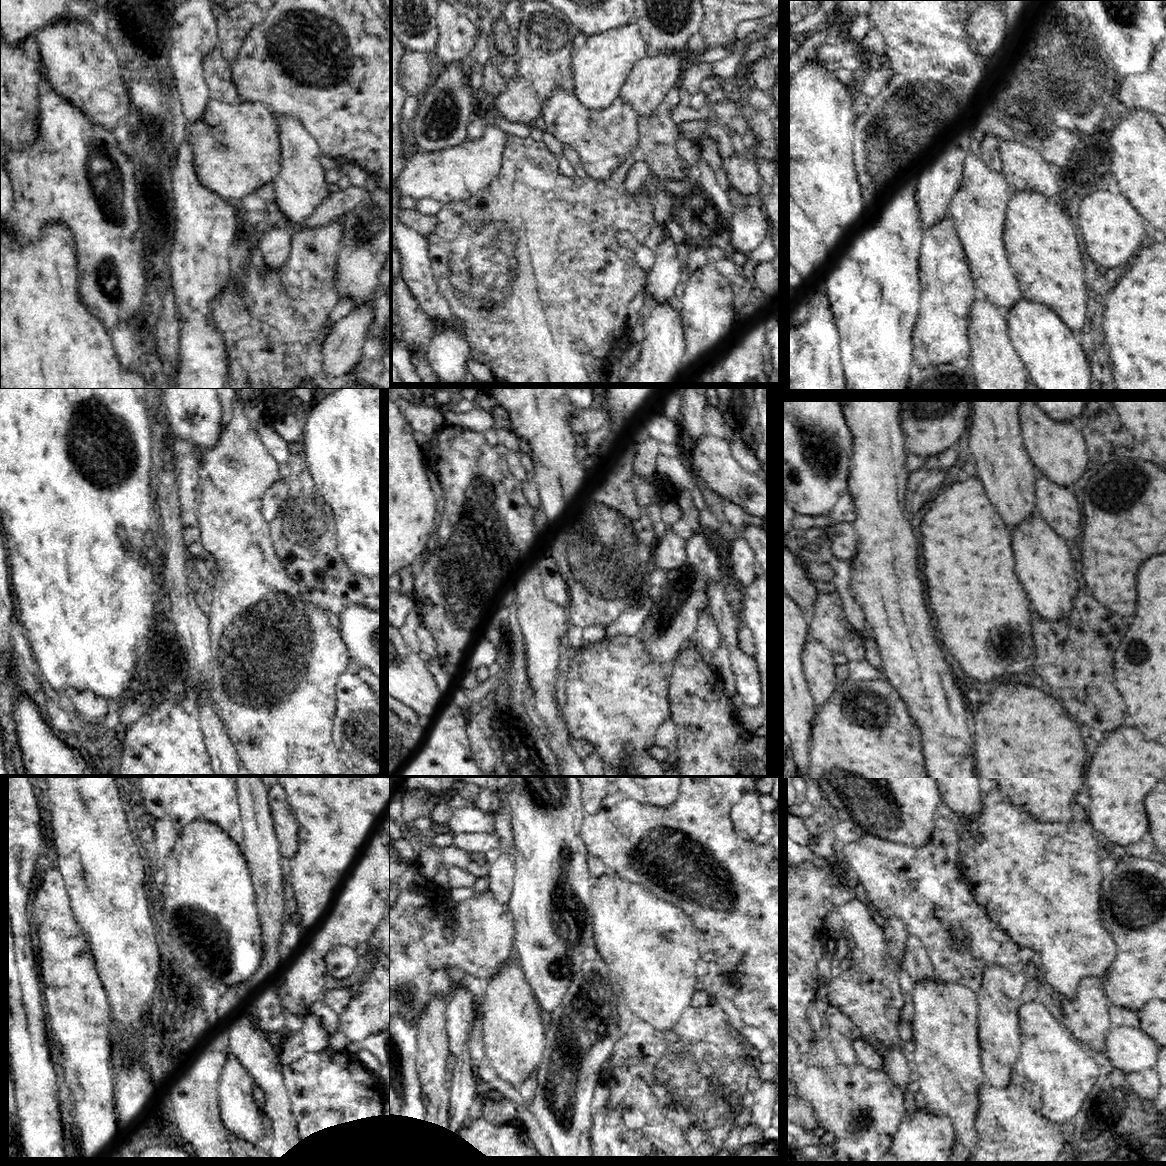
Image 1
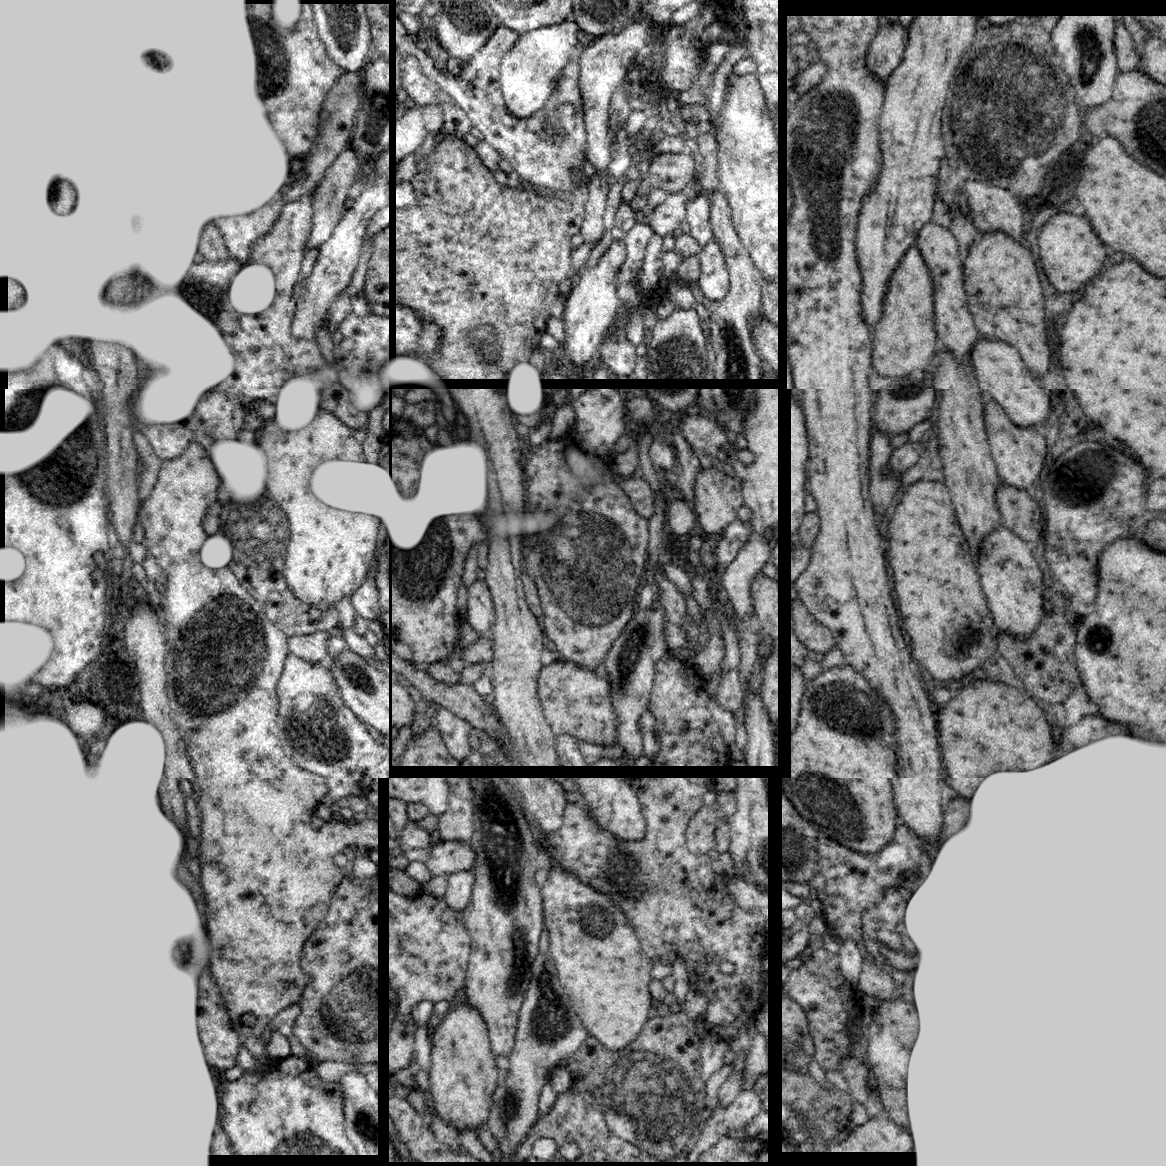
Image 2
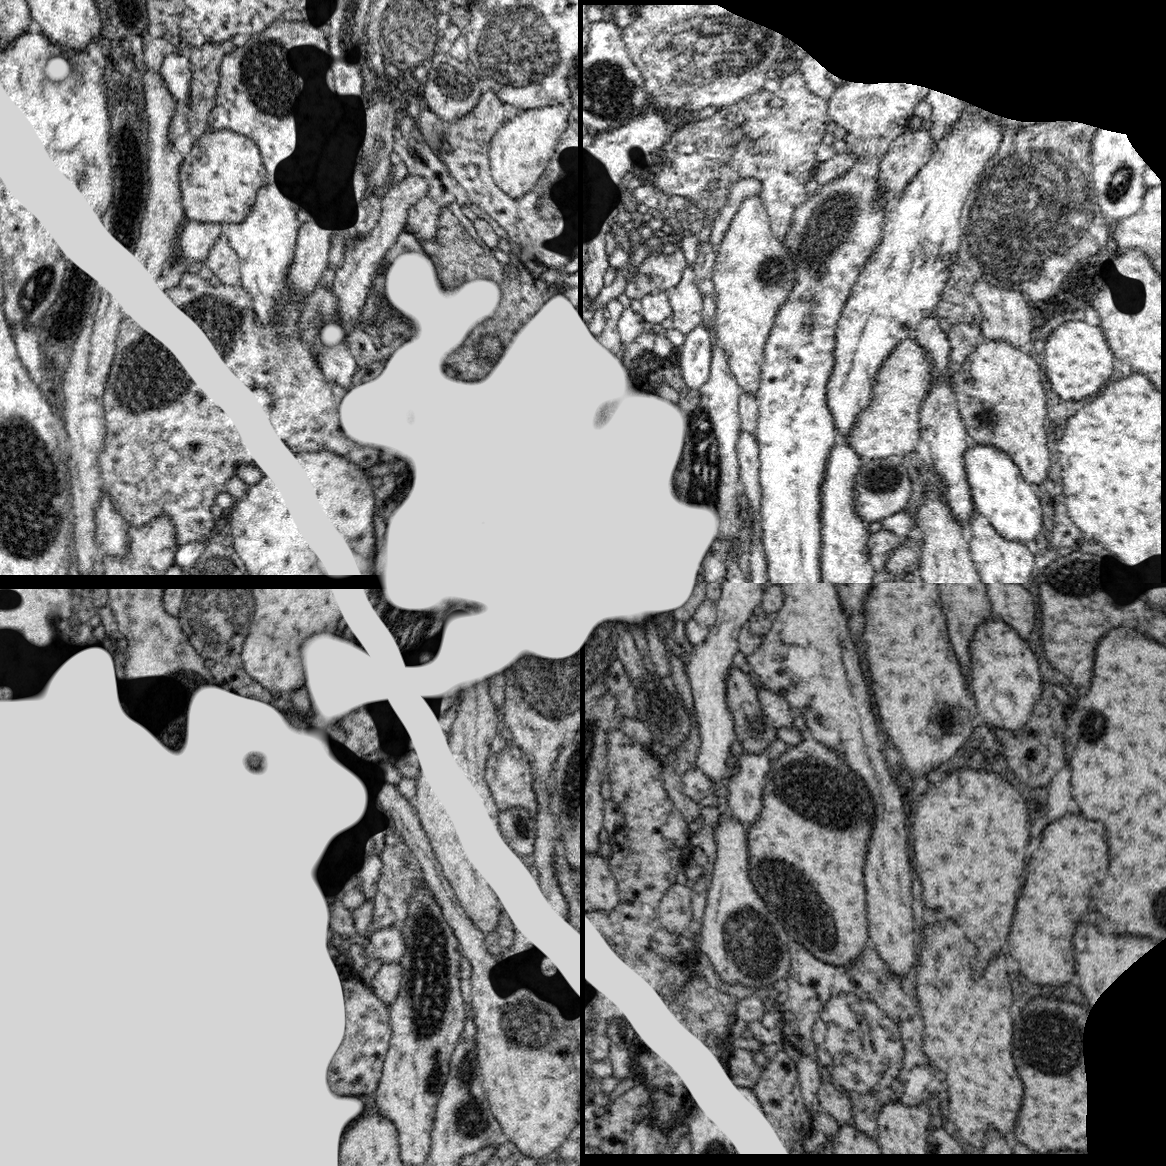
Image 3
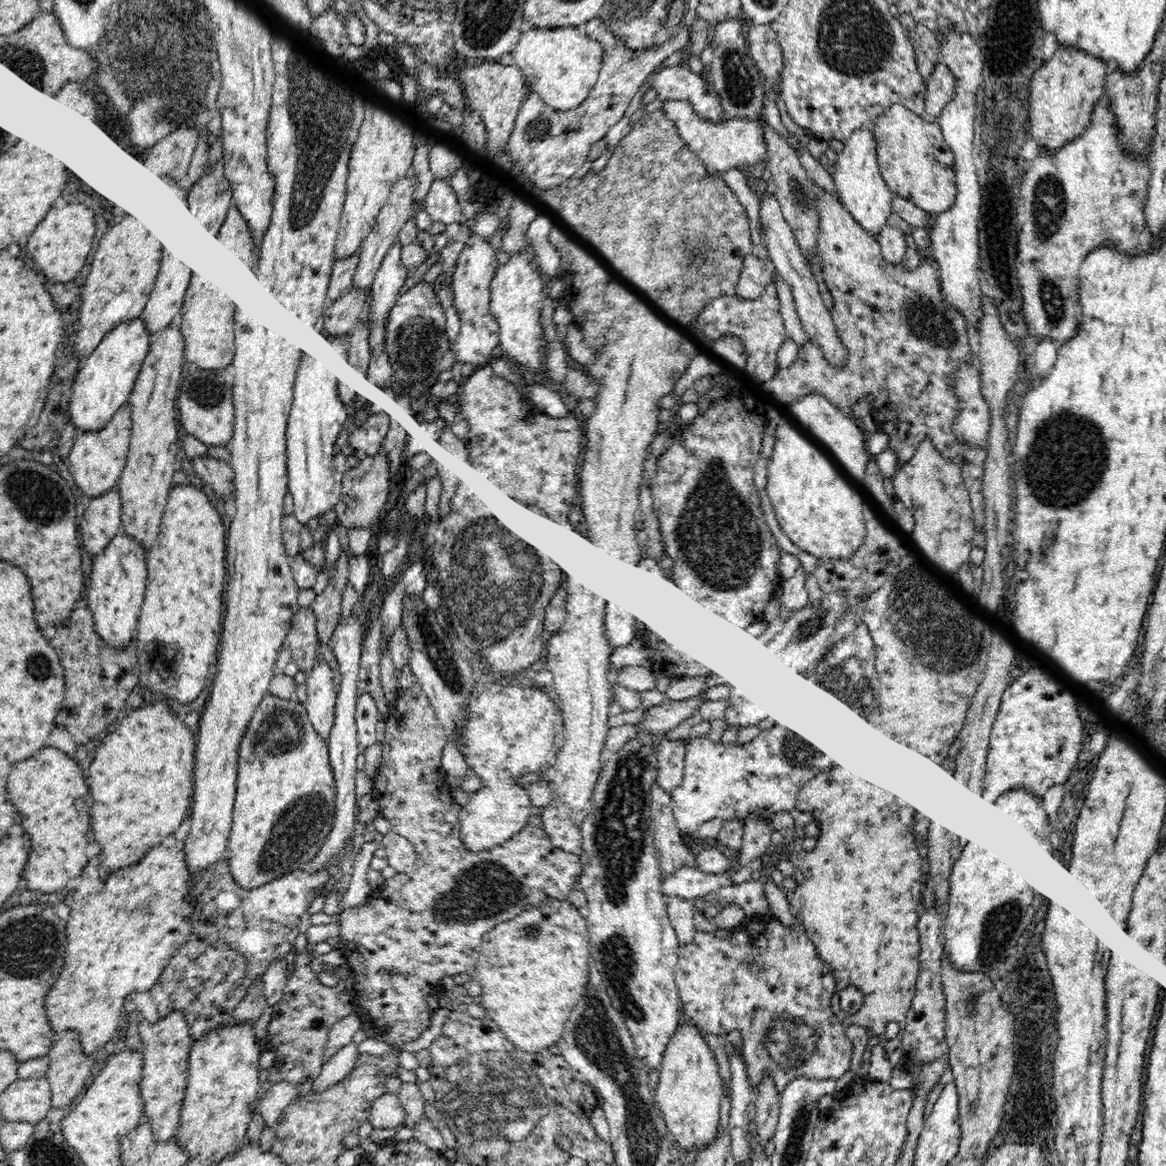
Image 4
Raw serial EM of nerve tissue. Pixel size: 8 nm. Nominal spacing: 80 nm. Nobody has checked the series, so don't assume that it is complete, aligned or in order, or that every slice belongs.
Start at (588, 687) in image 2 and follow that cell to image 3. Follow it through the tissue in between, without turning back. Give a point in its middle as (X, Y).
(509, 774)

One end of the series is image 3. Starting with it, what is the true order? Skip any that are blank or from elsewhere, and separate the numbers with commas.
3, 2, 4, 1

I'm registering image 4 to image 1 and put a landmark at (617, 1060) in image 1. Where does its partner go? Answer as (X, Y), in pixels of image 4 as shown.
(581, 1090)

